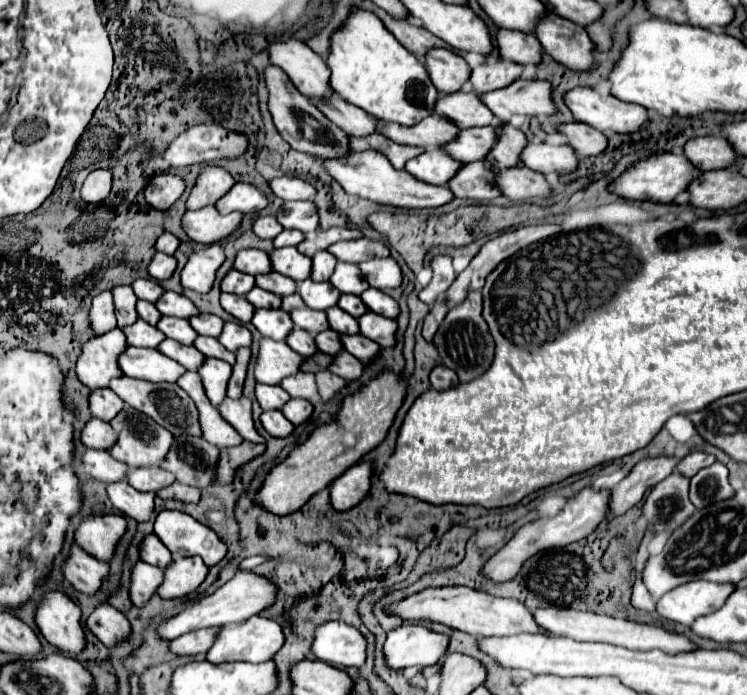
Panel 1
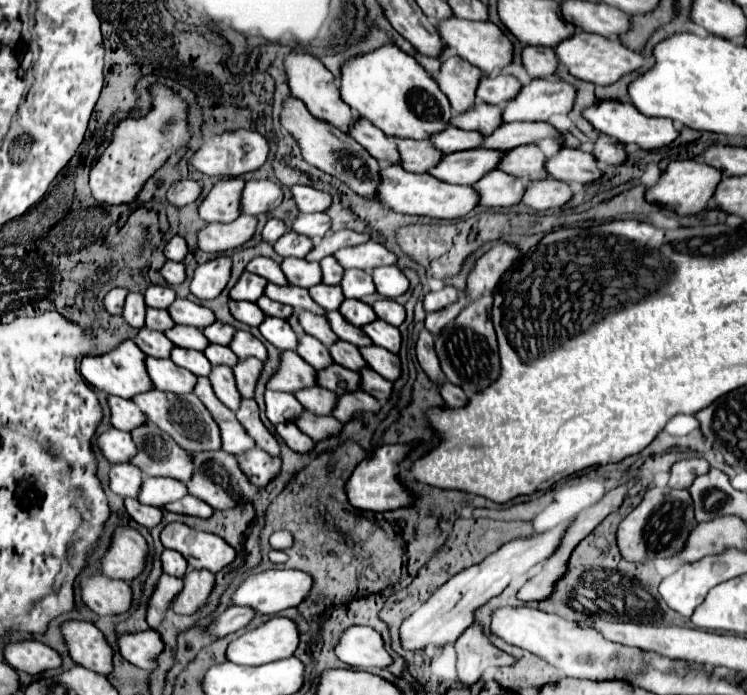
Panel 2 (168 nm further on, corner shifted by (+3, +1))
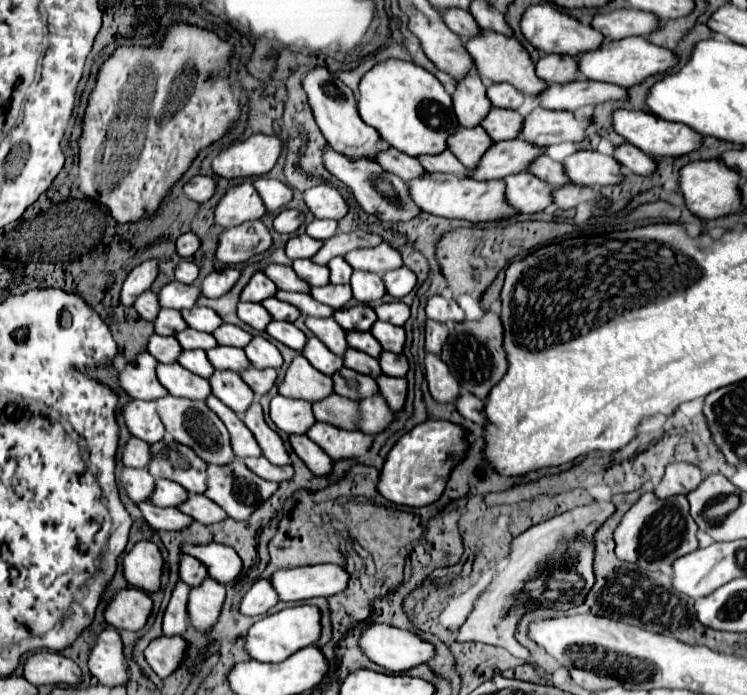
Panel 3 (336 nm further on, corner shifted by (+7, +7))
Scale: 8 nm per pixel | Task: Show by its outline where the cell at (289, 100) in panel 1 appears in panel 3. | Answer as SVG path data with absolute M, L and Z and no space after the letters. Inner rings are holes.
M330 144L324 146L324 166L326 170L336 176L340 182L344 182L356 196L358 204L362 206L364 212L368 214L376 214L382 220L410 220L416 214L420 214L420 210L416 208L416 204L410 200L408 190L406 190L406 182L398 176L394 176L392 172L384 172L382 166L378 166L372 160L350 160L350 156L342 156L340 152L334 152L334 148L330 148ZM384 174L386 174L386 182L384 182Z

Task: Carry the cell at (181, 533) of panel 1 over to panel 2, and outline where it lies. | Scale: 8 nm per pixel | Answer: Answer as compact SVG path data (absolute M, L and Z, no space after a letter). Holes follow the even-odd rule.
M182 522L168 524L160 538L166 548L180 552L192 570L210 570L212 574L218 574L236 558L236 550L222 538L194 530Z

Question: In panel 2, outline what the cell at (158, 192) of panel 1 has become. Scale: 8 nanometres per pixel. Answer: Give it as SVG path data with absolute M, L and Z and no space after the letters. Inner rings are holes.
M180 180L180 182L174 182L168 190L168 200L174 204L174 206L186 206L186 204L192 204L198 196L200 196L202 188L196 180Z

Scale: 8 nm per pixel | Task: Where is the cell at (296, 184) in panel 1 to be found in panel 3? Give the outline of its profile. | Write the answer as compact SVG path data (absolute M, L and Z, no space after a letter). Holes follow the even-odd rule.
M320 184L320 186L306 190L304 202L316 218L340 220L348 212L348 206L346 206L344 198L340 196L340 192L328 184Z

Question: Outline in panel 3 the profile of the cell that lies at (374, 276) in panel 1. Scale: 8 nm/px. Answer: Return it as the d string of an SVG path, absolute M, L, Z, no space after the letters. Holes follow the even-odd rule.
M406 266L396 268L396 270L388 270L386 274L382 274L382 280L384 280L386 292L394 298L406 296L416 286L416 276Z

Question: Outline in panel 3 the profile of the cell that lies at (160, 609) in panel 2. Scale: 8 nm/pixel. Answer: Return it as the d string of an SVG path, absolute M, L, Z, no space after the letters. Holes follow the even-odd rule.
M178 580L178 584L172 590L170 602L166 606L164 618L162 618L162 632L164 634L182 634L190 620L188 620L188 612L186 612L186 602L188 602L188 594L190 594L190 586L182 580Z

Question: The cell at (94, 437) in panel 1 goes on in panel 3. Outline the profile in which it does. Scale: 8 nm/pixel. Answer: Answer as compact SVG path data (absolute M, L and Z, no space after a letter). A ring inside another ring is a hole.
M130 436L130 440L126 442L126 446L122 450L122 462L124 462L124 466L146 468L148 460L150 460L148 444L144 440L138 440L136 436Z

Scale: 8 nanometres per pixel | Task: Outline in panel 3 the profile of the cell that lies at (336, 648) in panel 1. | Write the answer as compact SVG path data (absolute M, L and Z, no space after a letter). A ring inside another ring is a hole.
M368 624L358 638L358 648L374 664L402 672L428 662L434 656L434 646L420 640L408 630L400 630L388 624Z

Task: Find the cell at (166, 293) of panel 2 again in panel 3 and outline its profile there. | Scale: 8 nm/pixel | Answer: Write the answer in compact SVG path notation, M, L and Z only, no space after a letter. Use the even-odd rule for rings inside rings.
M170 282L164 284L158 292L158 302L162 308L192 308L196 298L200 296L200 290L196 286L188 286L182 282Z

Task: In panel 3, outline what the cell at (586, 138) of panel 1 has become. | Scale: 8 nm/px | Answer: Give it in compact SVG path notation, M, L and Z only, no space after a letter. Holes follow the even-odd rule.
M628 142L616 146L614 158L618 158L620 164L622 164L626 170L634 172L634 174L648 176L648 174L652 174L652 172L656 170L656 162L654 162L652 158L648 158L642 150L638 150L636 146L632 146L632 144L628 144Z

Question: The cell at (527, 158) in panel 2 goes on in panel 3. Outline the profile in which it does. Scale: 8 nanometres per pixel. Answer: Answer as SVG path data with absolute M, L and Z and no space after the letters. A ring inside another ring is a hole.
M546 154L536 156L536 158L530 162L528 172L534 174L534 176L538 176L540 180L552 184L552 186L564 186L564 184L568 182L562 164L560 164L560 162L554 162L554 160L548 158Z

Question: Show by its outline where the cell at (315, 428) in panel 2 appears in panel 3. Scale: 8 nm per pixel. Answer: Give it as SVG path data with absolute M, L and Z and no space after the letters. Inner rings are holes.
M314 422L314 428L310 428L310 432L306 432L306 436L312 442L316 442L334 460L358 458L372 444L370 434L362 434L360 430L334 428L332 424L322 424L322 422Z

